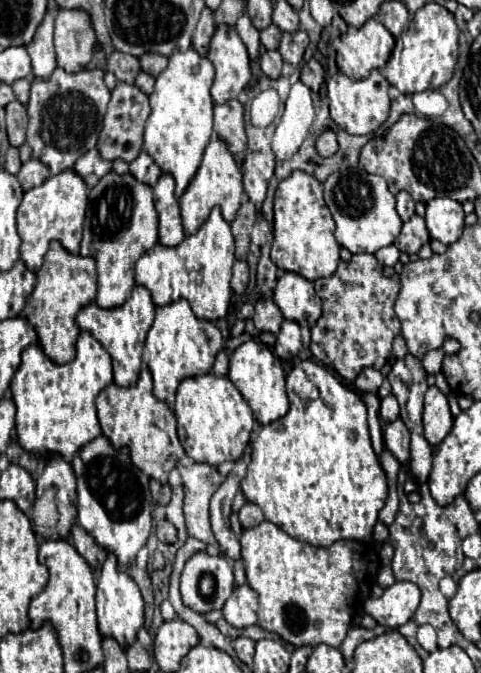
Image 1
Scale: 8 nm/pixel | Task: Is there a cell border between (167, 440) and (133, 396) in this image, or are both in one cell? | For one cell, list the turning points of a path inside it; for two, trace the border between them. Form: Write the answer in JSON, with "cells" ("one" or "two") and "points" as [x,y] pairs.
{"cells":"one","points":[[142,420]]}

